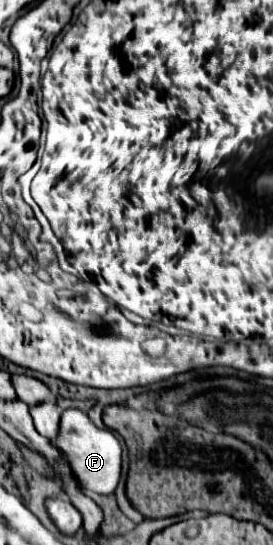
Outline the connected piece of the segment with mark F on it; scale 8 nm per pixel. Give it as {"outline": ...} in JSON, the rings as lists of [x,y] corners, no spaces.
{"outline":[[[65,409],[61,415],[59,437],[51,443],[61,451],[65,451],[65,457],[73,469],[73,475],[81,481],[83,489],[89,489],[101,495],[115,493],[121,479],[123,447],[111,429],[97,427],[81,409]]]}

